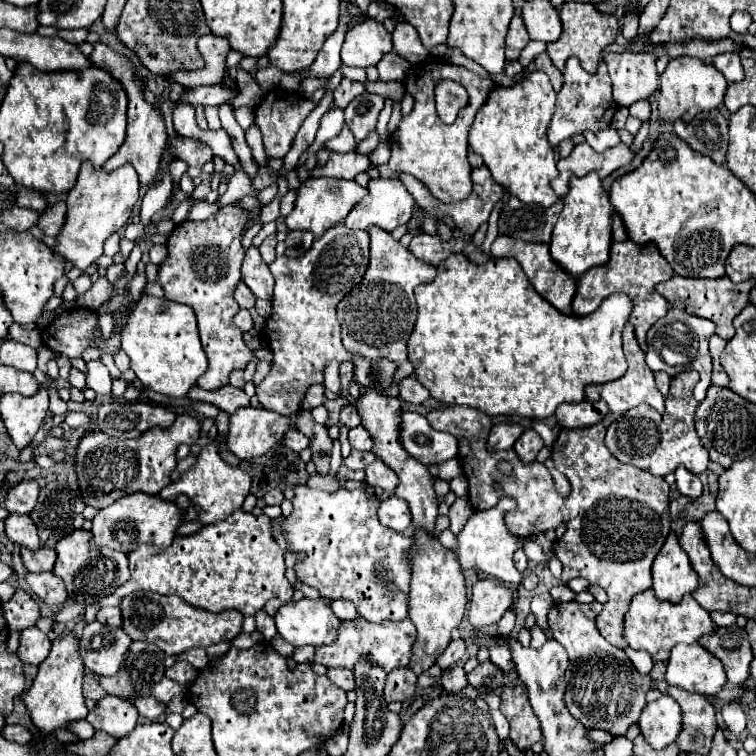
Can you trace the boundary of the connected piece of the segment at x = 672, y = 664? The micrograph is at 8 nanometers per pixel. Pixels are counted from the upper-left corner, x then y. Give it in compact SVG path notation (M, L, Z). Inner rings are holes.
M678 643L670 653L666 681L690 693L716 695L726 683L726 673L724 665L700 643Z

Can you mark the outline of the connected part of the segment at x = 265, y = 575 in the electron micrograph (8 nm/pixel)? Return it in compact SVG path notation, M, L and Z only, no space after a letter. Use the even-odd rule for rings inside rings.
M238 509L216 525L204 525L194 535L176 535L168 549L138 545L132 553L128 553L128 559L132 579L110 597L116 605L124 599L124 595L144 589L160 595L178 595L186 603L212 613L238 609L244 615L254 615L268 599L278 597L282 601L290 601L294 593L294 587L284 575L284 553L272 539L270 519L264 513L256 517Z

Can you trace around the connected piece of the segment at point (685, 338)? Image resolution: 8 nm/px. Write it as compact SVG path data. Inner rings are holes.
M670 307L666 317L662 317L650 331L648 331L648 353L646 353L646 363L652 371L666 371L670 377L676 375L676 367L664 363L660 351L662 347L668 347L670 351L682 353L688 357L688 369L694 369L702 377L702 399L706 397L706 391L710 387L710 375L712 375L712 357L708 351L708 339L714 335L714 323L710 319L700 319L694 315L688 315L676 307Z

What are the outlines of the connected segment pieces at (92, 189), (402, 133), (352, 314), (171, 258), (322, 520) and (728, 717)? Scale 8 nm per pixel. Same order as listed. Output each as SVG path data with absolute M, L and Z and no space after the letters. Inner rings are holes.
M84 161L76 185L66 197L66 223L62 233L56 237L54 251L66 261L72 261L78 269L86 271L100 255L104 241L116 233L132 217L132 209L140 197L140 181L132 165L124 165L108 173L104 169L92 169L90 161Z
M418 63L412 65L412 69L408 71L406 79L406 93L410 93L414 97L414 109L408 117L402 117L394 137L392 137L392 157L386 165L380 165L380 175L382 177L394 177L394 173L404 171L414 175L416 179L420 179L430 193L440 199L442 203L456 203L462 201L470 195L472 191L472 179L470 179L470 165L468 165L468 129L474 121L476 111L482 107L482 103L486 101L490 89L494 87L492 79L480 77L472 71L468 71L462 65L454 65L454 63ZM438 77L442 79L454 79L458 83L462 83L468 89L468 105L458 113L456 121L452 125L444 125L440 121L440 117L436 115L436 107L434 107L434 85L438 81Z
M372 225L370 233L370 265L364 279L338 303L338 319L342 323L342 343L348 351L358 351L362 359L356 359L356 381L360 387L370 389L372 367L380 359L394 361L396 373L392 375L392 385L382 389L384 393L398 397L398 381L412 375L412 363L408 361L406 345L416 323L416 301L414 287L420 283L430 283L436 275L436 267L420 261L410 249L402 247L392 233Z
M232 203L232 205L218 209L206 221L178 223L174 227L174 231L170 233L168 241L166 241L168 255L158 265L158 283L164 289L164 297L170 299L170 301L176 301L176 303L190 305L196 313L198 329L200 329L200 337L202 337L202 347L204 347L206 357L208 357L208 371L196 383L200 389L220 389L222 385L228 385L230 371L246 369L248 361L254 355L252 349L248 349L248 345L244 343L242 331L236 329L236 325L232 325L232 315L236 315L240 311L232 293L234 293L236 285L242 281L240 265L242 265L242 259L244 259L244 253L246 253L246 249L242 247L242 237L244 237L248 225L250 225L250 211L242 205L238 205L238 203Z
M292 485L292 489L294 511L282 523L282 537L292 553L304 553L304 559L294 565L298 579L318 589L322 597L352 601L368 621L406 619L412 539L380 525L376 517L380 499L370 497L364 487L352 491L342 487L334 493L316 491L308 485Z
M736 701L722 707L722 719L724 719L726 731L730 731L732 735L740 737L746 731L746 715L742 711L742 705L738 705Z

